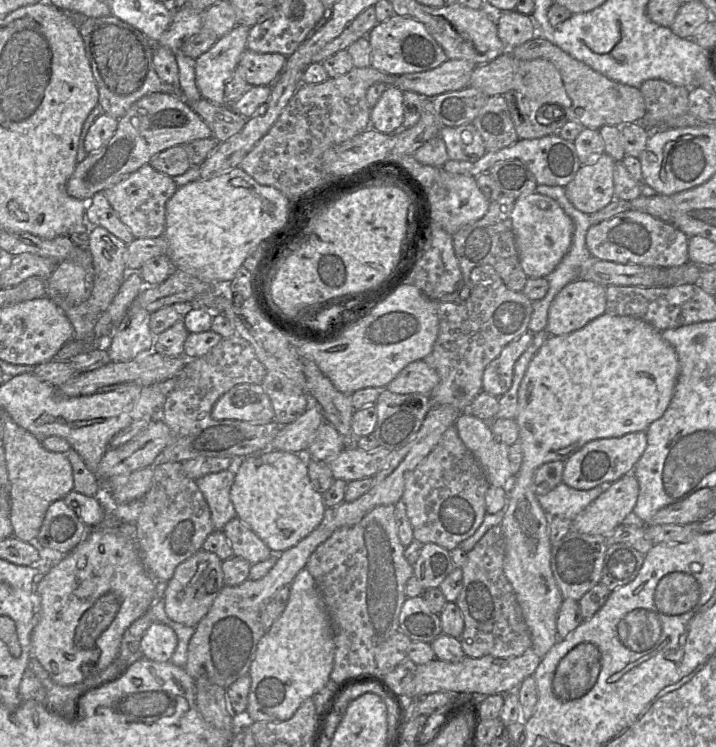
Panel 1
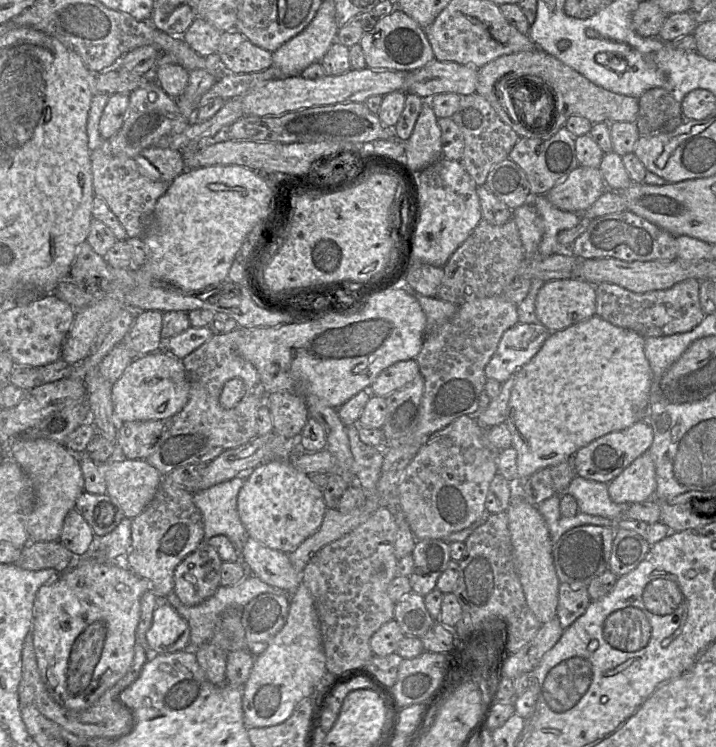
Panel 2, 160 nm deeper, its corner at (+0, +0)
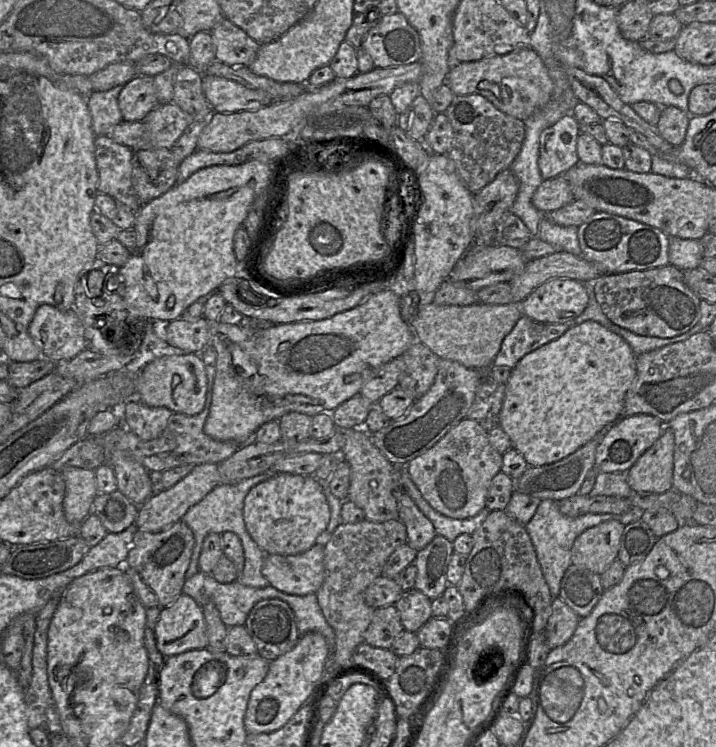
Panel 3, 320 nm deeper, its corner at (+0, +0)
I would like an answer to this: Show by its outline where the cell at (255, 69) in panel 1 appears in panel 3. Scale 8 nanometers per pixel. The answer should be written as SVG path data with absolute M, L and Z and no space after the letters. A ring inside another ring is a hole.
M223 17L210 31L216 60L230 66L250 66L261 45L244 30Z

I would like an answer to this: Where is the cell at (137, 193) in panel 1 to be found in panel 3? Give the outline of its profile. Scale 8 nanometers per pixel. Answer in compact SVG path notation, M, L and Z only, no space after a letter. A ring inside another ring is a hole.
M109 135L96 136L95 158L99 174L98 193L107 194L120 201L137 215L142 207L132 186L132 167L134 151L129 147L115 142Z

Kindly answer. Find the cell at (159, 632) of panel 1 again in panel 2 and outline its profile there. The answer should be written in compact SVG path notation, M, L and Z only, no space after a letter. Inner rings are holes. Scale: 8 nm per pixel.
M163 601L153 612L146 643L152 655L191 650L189 625L170 604Z

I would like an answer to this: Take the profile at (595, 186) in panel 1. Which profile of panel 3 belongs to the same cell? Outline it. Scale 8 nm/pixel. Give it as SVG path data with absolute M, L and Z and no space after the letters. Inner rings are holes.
M558 176L541 182L532 196L532 203L541 213L549 213L562 208L574 199L569 182L564 176Z

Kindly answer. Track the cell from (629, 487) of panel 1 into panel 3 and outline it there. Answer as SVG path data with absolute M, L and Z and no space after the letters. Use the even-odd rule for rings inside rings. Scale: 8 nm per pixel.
M664 426L660 438L645 451L627 472L627 482L635 492L664 493L673 489L674 432Z

